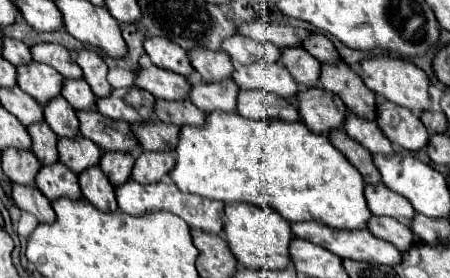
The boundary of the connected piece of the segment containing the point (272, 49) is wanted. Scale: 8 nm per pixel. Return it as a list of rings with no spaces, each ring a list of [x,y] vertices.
[[[235,34],[227,40],[223,40],[225,52],[231,56],[235,66],[245,66],[245,64],[255,64],[255,62],[279,62],[283,50],[279,50],[277,46],[271,44],[263,44],[263,42],[255,42],[247,36]]]

